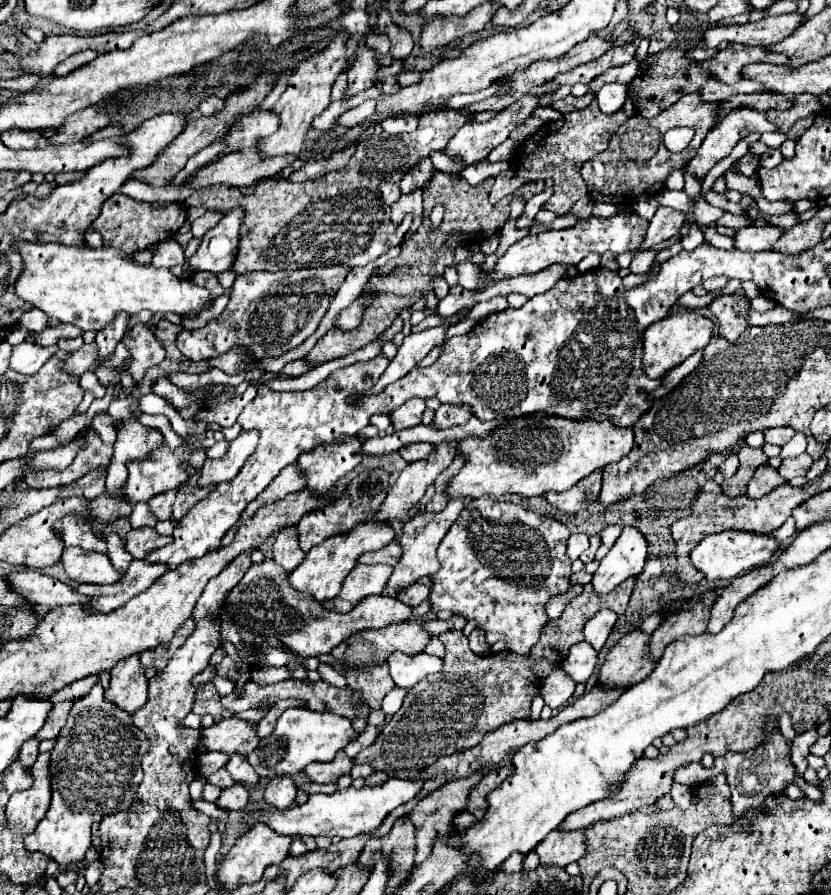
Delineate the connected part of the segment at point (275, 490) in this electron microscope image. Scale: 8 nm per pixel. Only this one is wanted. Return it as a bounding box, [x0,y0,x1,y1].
[260,464,304,506]

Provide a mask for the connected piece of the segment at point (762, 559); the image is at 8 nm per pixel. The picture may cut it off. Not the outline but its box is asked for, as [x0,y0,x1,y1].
[690,532,780,580]

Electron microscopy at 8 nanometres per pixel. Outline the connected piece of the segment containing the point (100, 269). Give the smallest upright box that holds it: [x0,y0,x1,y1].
[12,240,210,330]

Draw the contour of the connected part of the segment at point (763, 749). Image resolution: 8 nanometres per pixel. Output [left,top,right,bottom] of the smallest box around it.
[674,718,794,828]

